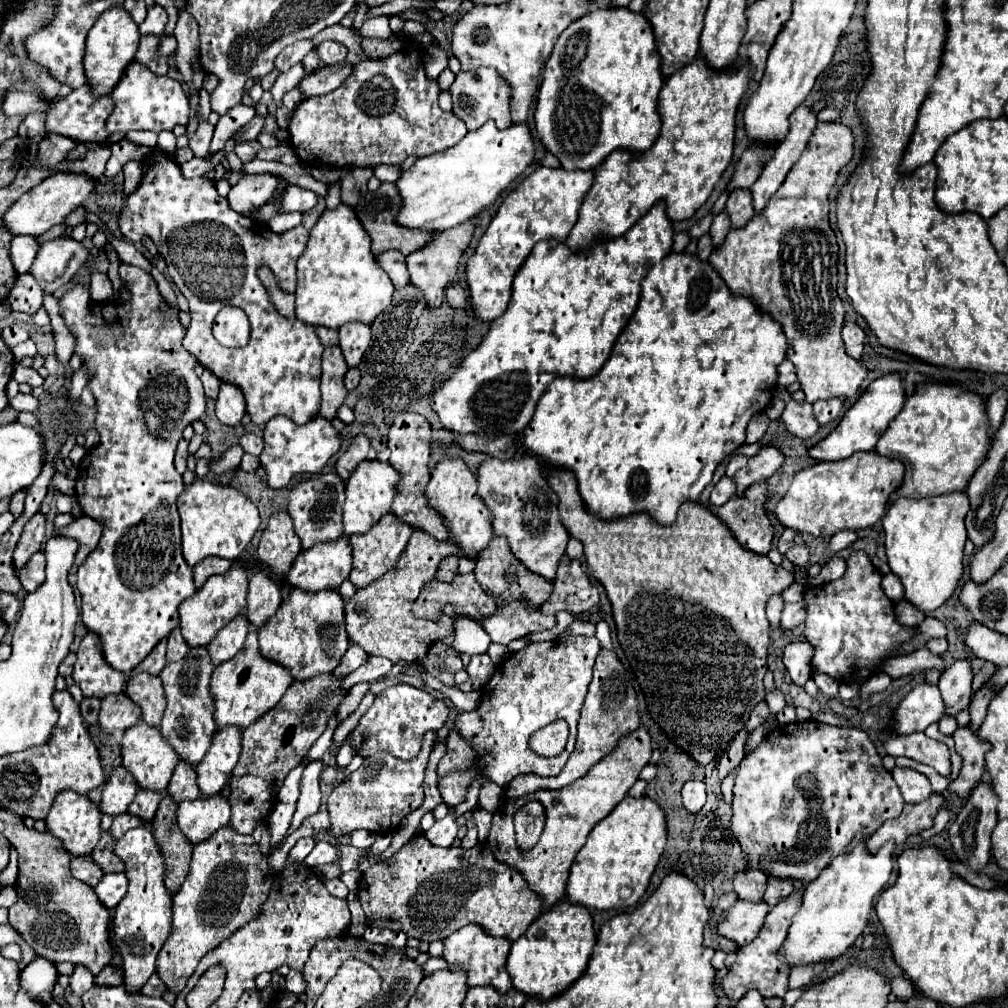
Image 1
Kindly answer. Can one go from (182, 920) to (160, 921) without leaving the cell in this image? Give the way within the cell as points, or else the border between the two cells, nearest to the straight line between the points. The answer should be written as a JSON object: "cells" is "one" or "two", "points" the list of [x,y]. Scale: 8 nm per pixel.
{"cells":"two","points":[[156,973],[157,956],[159,955],[161,948],[163,948],[163,946],[165,945],[165,942],[169,937],[170,929],[172,926],[174,893]]}

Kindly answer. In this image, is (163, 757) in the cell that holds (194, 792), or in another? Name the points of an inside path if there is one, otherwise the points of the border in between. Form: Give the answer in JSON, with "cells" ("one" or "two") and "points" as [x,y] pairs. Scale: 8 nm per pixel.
{"cells":"two","points":[[166,792],[166,789],[169,787],[169,782],[173,777],[175,768],[178,766],[179,759]]}

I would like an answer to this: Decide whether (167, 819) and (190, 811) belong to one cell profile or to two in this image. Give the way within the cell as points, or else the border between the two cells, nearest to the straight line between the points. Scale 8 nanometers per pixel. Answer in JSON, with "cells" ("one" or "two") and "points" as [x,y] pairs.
{"cells":"two","points":[[178,803],[178,827],[181,828],[182,835],[185,835],[186,839],[189,840],[190,843],[193,843],[194,845]]}

